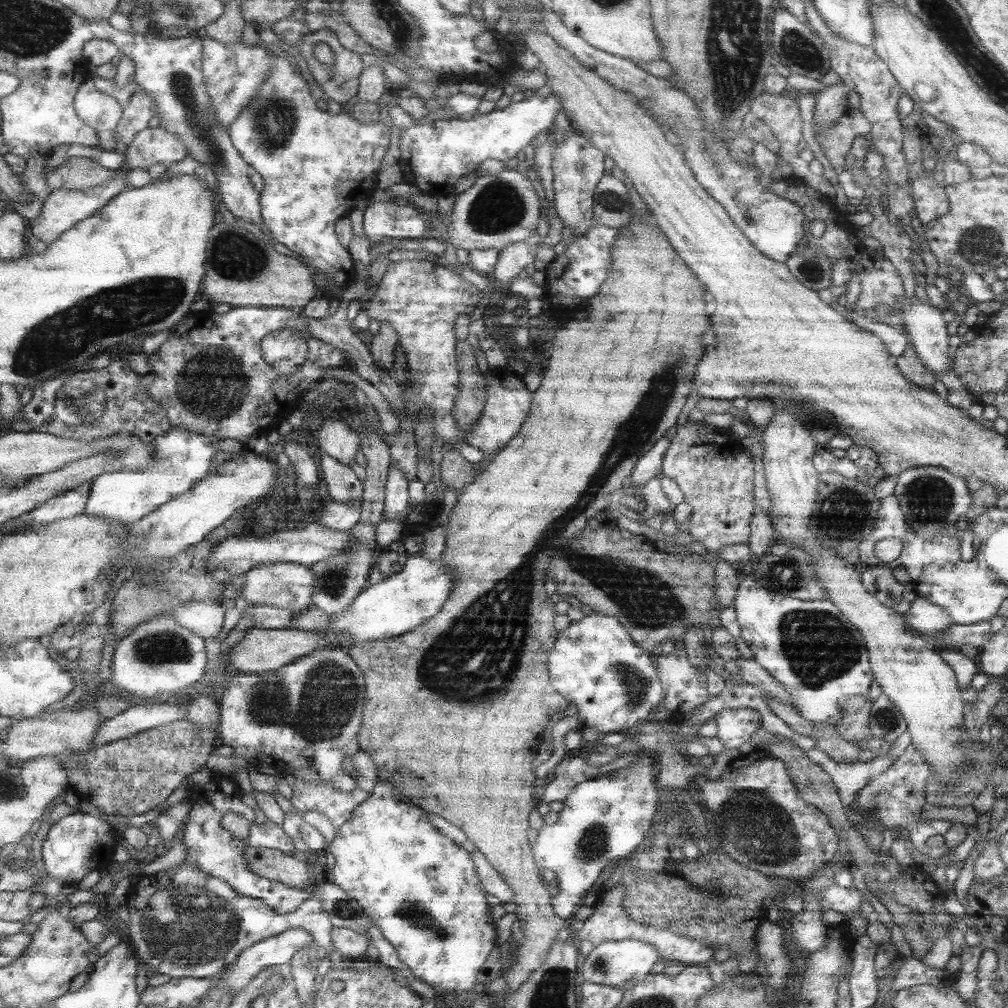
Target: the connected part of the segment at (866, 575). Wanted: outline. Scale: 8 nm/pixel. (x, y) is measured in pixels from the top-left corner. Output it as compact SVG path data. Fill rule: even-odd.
M881 564L868 565L868 570L863 570L861 580L863 585L873 594L882 604L896 609L902 600L902 585L892 575L892 570Z

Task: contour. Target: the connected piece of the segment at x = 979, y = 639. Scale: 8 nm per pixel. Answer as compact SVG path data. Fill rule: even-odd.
M988 620L976 624L952 623L932 640L937 648L950 646L959 649L963 644L972 644L980 650L990 639L991 633L991 621Z

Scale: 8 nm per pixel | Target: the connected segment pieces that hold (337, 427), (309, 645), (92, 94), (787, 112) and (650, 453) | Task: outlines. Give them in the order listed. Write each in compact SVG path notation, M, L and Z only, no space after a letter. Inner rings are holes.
M346 420L322 421L318 435L319 451L352 466L362 448L362 439L361 431L354 430Z
M258 628L251 630L238 646L233 648L229 658L232 667L250 674L264 674L283 669L289 663L305 656L312 656L323 648L323 638L317 631L291 628Z
M89 79L79 88L76 110L99 131L108 134L119 128L124 116L123 104L111 94L98 90L95 79Z
M762 93L751 104L750 112L769 126L779 142L779 156L787 165L797 165L802 160L798 156L798 144L802 141L803 121L800 118L797 98L784 94Z
M668 435L660 438L654 443L634 465L631 476L633 485L641 485L647 483L651 478L660 477L661 466L665 452L670 446L671 440Z

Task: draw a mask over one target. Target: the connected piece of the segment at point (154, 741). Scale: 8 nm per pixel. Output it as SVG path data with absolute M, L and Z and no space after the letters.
M189 716L172 724L161 726L127 739L108 743L98 750L78 754L74 758L66 757L71 776L71 788L81 800L89 801L103 812L106 817L142 816L157 806L166 803L187 781L188 776L200 773L208 764L208 758L217 749L218 733L215 727L208 730L192 722Z

